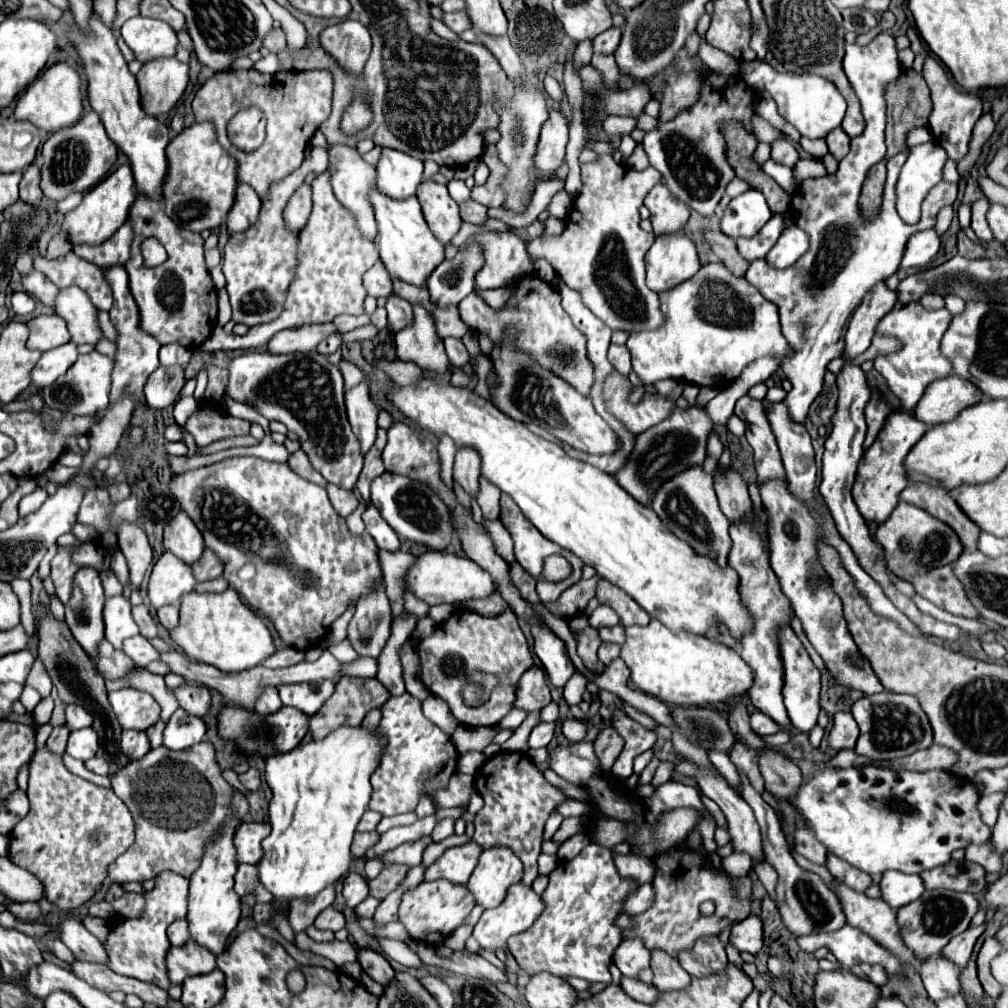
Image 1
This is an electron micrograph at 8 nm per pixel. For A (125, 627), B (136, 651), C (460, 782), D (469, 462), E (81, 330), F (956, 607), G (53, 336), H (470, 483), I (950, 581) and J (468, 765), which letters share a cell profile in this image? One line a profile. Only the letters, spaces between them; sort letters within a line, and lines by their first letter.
A
B
C
D H
E
F I
G
J

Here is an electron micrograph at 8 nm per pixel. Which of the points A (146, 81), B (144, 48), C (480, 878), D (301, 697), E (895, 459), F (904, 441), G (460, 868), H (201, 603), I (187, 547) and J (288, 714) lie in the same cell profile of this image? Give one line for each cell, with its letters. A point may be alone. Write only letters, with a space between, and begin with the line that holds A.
A
B
C
D
E F
G
H
I
J

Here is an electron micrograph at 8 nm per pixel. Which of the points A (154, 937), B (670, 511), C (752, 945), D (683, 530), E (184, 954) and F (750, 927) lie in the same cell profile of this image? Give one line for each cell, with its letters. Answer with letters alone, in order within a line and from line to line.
A
B D
C F
E

